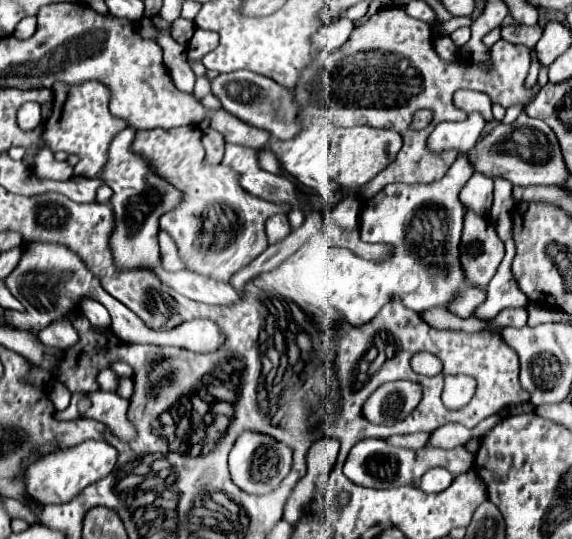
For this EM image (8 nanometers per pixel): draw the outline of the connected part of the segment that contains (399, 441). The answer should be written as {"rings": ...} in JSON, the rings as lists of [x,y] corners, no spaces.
{"rings":[[[409,433],[409,435],[393,435],[385,439],[393,447],[407,447],[407,449],[421,449],[427,445],[431,433]]]}

